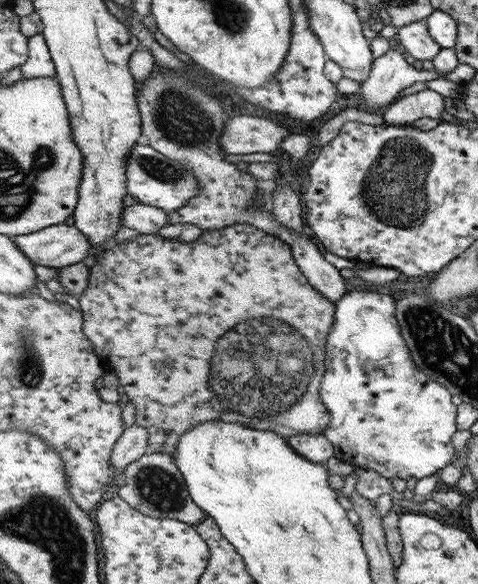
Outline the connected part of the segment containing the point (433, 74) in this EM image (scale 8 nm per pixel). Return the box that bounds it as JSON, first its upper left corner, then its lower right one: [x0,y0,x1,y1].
[361,45,441,113]

